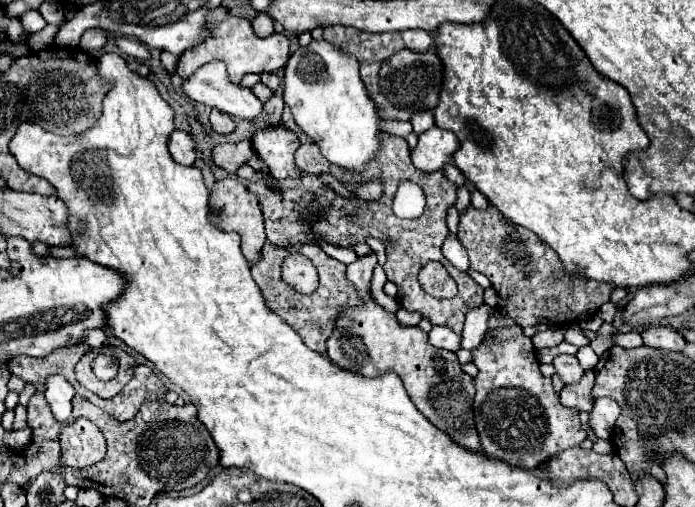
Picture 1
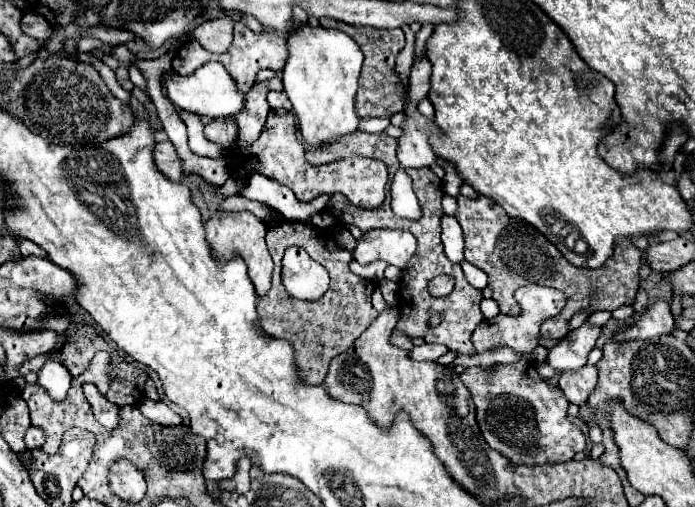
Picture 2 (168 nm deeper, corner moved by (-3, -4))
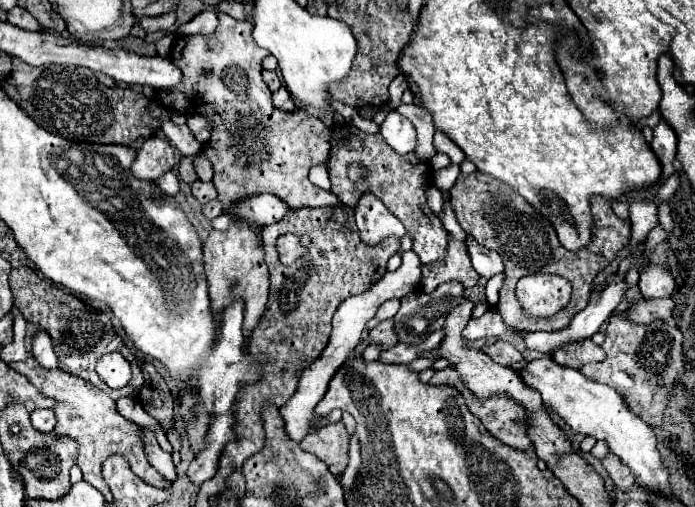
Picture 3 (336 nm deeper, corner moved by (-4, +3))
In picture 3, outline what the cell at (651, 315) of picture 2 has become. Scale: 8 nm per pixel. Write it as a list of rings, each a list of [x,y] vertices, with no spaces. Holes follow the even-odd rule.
[[[646,263],[640,271],[638,287],[644,295],[644,299],[662,299],[670,297],[674,293],[674,277],[666,267]]]

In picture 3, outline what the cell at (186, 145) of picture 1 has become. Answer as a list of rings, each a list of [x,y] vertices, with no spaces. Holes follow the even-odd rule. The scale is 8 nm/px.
[[[150,137],[138,149],[136,159],[132,163],[132,173],[142,181],[154,181],[162,173],[170,171],[174,165],[176,157],[172,145],[160,137]]]

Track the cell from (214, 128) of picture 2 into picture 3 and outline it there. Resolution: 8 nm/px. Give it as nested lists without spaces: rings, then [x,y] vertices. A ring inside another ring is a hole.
[[[192,115],[192,117],[188,117],[186,125],[190,127],[192,135],[194,135],[200,143],[206,143],[206,141],[208,141],[208,137],[210,137],[210,125],[206,123],[204,117],[200,117],[200,115]]]

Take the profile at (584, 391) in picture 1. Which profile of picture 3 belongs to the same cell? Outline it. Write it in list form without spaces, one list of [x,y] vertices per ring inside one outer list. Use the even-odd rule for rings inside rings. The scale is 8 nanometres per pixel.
[[[582,339],[582,341],[576,341],[574,345],[572,343],[564,345],[552,355],[554,361],[572,369],[580,369],[590,361],[604,361],[604,357],[606,357],[604,349],[600,345],[594,345],[592,339]]]

